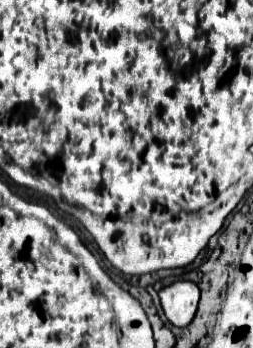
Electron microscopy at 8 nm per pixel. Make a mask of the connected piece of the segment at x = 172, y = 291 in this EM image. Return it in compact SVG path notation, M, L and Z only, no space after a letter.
M175 281L159 291L159 301L175 327L187 327L197 311L199 287L193 281Z

